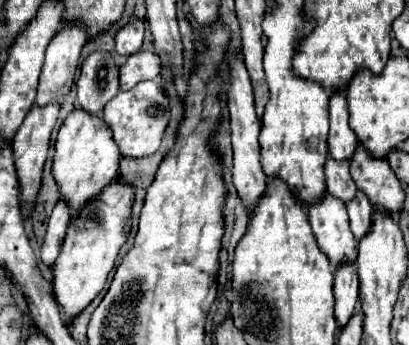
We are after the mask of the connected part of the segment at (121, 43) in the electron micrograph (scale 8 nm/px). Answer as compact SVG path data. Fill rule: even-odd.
M134 18L128 24L124 24L116 32L116 52L120 56L130 56L142 48L144 42L144 22Z

